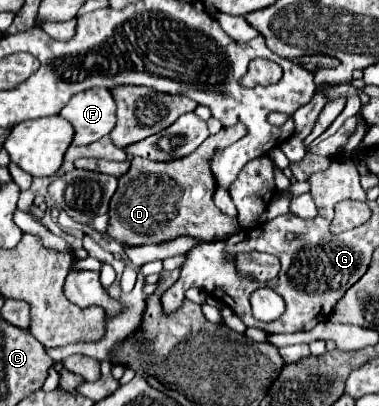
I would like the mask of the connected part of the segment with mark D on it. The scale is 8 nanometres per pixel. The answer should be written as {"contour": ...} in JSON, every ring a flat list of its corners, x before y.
{"contour":[[244,126,222,128,218,134,208,136,192,154,172,162,134,158,130,170,120,178,118,190,110,200,110,228,106,232,128,246,158,244,178,236,194,236,212,242,234,234,240,228,236,218,226,218,212,202,216,182,210,170,210,158,214,152,224,150,242,138,244,132]]}

